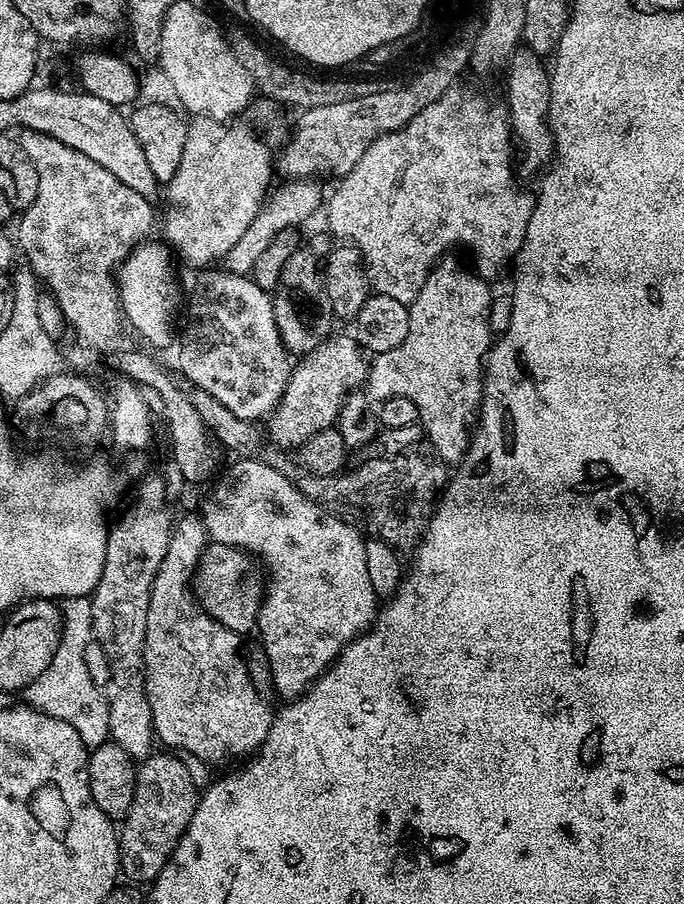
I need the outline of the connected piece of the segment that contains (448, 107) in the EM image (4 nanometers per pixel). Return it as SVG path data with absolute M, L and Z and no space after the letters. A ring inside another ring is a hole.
M453 86L447 88L446 91L438 97L434 102L430 102L430 106L426 106L426 110L422 110L414 118L410 118L410 122L403 124L398 130L388 132L384 136L378 137L367 150L362 154L362 158L358 158L358 162L354 166L354 170L350 170L339 181L340 184L332 192L332 197L327 197L326 212L328 208L328 228L337 237L340 242L353 244L360 251L360 256L365 262L366 271L368 273L368 283L376 292L386 294L386 298L395 298L403 304L412 304L414 298L418 294L418 290L422 290L424 280L432 273L432 269L436 267L438 261L451 248L456 248L459 244L465 244L472 251L472 256L476 259L475 267L478 269L479 275L488 278L491 272L496 272L500 268L500 264L515 261L516 256L520 253L522 242L526 238L526 226L530 222L530 214L534 203L533 193L530 191L523 192L520 184L516 181L518 177L517 169L514 167L514 158L512 162L512 148L514 150L514 137L512 127L509 124L509 115L503 107L496 108L491 112L488 104L476 92L467 92L464 88Z

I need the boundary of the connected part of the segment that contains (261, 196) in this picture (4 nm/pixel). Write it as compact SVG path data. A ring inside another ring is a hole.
M260 98L227 122L201 116L189 123L186 146L182 146L182 162L178 162L174 178L166 184L169 208L164 216L163 239L179 259L181 256L186 263L193 264L196 270L215 265L215 260L223 261L234 242L242 238L246 226L254 222L264 206L270 192L268 183L272 180L272 172L274 176L274 148L272 152L272 140L264 136L264 132L272 136L280 132L280 112L275 107L279 108L271 99Z

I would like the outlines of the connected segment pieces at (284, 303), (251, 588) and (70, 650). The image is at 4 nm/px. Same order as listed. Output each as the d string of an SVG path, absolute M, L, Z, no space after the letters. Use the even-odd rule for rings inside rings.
M320 236L314 237L309 244L308 241L301 243L290 262L282 266L282 274L271 293L274 322L277 323L281 342L289 353L313 352L319 344L333 335L332 307L324 295L324 261L327 260L329 251L330 244Z
M213 543L205 547L196 563L194 595L197 601L209 616L237 634L251 633L255 629L256 615L260 613L260 604L264 600L266 580L258 564L256 569L255 563L257 561L243 548L236 548L233 544ZM244 572L248 572L248 584L244 581Z
M70 596L62 604L62 627L60 645L52 655L52 661L38 674L38 678L23 689L27 707L36 708L47 716L66 722L78 732L85 748L91 750L109 739L108 707L98 684L92 681L88 673L88 664L84 661L83 644L92 644L92 602L88 596Z

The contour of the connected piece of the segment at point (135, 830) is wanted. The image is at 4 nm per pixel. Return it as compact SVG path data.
M167 751L158 752L139 761L134 802L118 832L120 870L132 882L151 882L156 879L156 875L163 870L170 854L178 846L182 834L190 826L190 818L196 809L198 787L192 781L191 770L179 760L179 755L169 754Z

